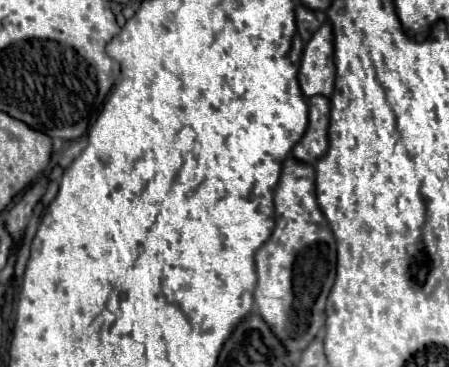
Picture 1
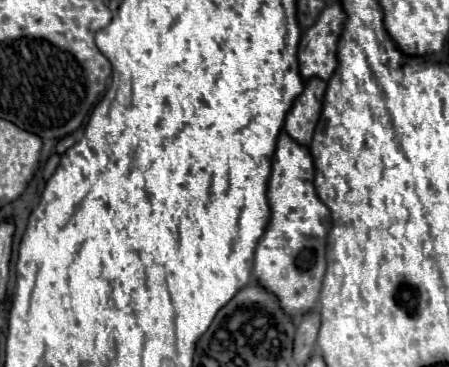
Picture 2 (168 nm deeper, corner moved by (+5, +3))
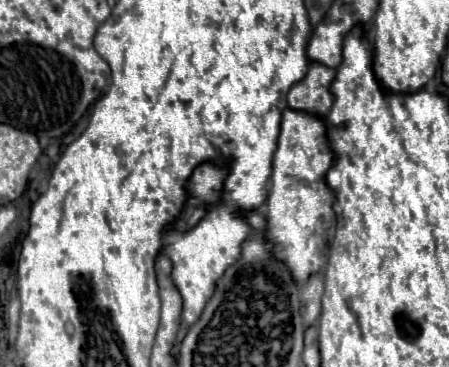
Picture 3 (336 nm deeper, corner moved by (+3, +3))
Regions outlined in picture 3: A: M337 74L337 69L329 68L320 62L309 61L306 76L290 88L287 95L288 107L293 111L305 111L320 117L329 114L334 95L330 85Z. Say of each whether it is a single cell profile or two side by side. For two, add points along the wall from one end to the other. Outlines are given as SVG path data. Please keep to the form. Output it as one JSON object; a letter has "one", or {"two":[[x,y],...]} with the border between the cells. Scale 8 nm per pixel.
{"A":"one"}

